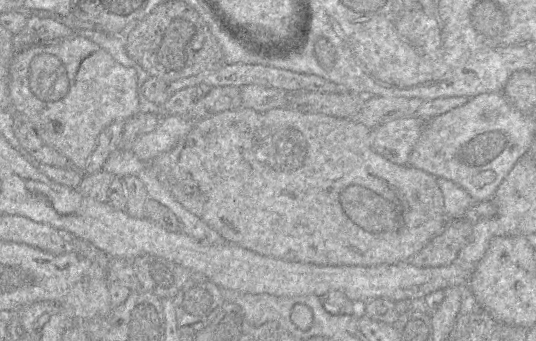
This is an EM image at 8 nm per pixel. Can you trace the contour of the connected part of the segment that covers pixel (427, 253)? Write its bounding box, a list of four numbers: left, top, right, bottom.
[410,219,473,268]

